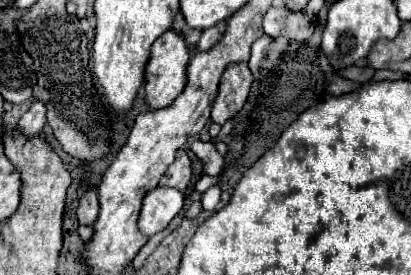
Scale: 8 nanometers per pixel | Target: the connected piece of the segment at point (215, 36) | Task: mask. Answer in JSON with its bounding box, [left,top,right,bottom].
[196,24,226,52]

